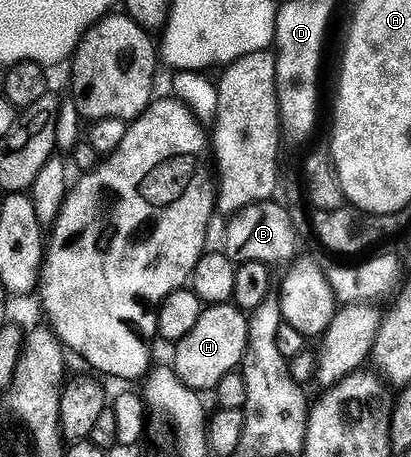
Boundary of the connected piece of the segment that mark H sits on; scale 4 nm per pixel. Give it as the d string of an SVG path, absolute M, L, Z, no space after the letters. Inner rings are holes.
M231 303L204 306L201 317L180 343L174 344L174 378L183 382L189 390L198 393L214 392L227 374L240 370L248 345L248 316Z

